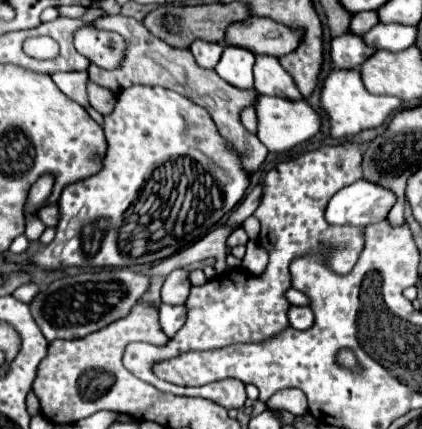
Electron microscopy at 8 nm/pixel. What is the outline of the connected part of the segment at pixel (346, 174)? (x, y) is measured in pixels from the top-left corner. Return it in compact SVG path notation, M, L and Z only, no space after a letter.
M357 144L321 146L315 152L307 152L305 156L281 162L273 170L269 170L267 176L265 176L265 180L263 180L263 198L261 198L261 204L255 210L255 216L261 222L261 238L259 240L261 240L261 246L267 248L267 252L269 252L267 270L261 276L249 276L249 278L247 278L245 270L229 270L223 276L217 276L217 278L209 280L203 286L193 286L191 294L187 298L189 312L187 312L185 326L165 346L153 346L153 344L147 344L147 342L133 342L133 344L129 344L125 348L125 356L123 356L125 368L133 376L145 380L147 384L155 386L161 392L171 392L171 394L179 394L179 396L201 396L201 398L213 400L215 404L219 404L219 406L223 406L227 410L241 408L245 404L245 384L241 380L223 378L221 384L215 382L215 384L205 384L205 386L199 386L199 388L181 388L181 386L173 386L173 384L167 384L165 380L155 378L153 372L151 372L151 364L157 362L157 360L179 356L181 352L187 352L187 350L213 350L213 348L223 348L223 346L237 344L237 342L261 342L261 340L267 340L267 338L275 336L283 328L287 328L289 326L289 322L287 322L289 302L285 300L283 294L291 286L289 266L291 266L291 262L295 258L309 256L309 254L325 254L329 258L333 254L333 270L337 274L349 274L351 268L357 262L359 252L363 250L363 238L361 238L361 230L363 228L347 226L347 232L341 232L339 226L331 226L331 224L325 222L323 212L325 212L325 206L327 206L329 198L337 190L341 190L343 186L347 186L347 184L351 184L351 182L355 182L359 178L361 178L361 148Z

